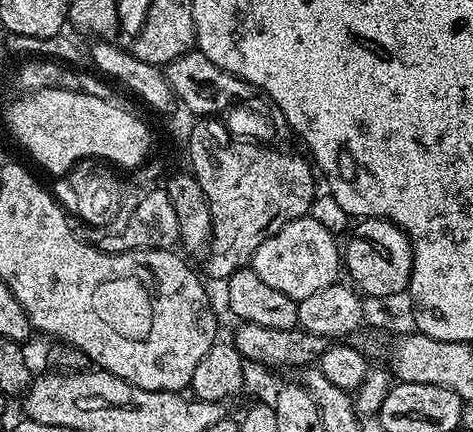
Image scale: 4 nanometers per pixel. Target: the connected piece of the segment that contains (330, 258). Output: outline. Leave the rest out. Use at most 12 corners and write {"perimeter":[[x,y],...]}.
{"perimeter":[[314,215],[256,247],[252,267],[293,301],[335,284],[340,245]]}

